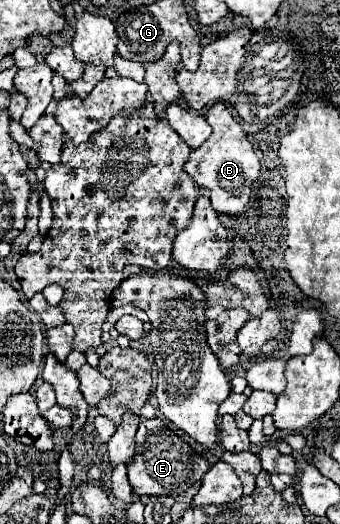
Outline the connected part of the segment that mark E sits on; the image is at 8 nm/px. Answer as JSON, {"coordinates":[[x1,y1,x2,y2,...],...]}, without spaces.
{"coordinates":[[161,418,141,420,135,442,137,448,135,456,127,464,127,476,133,494,137,496,179,496,197,480,201,480,203,474,209,470,209,462,203,456,195,454,195,450,173,430,169,430,165,420]]}

